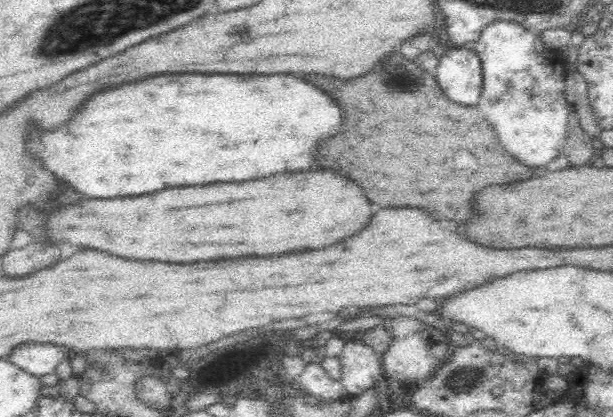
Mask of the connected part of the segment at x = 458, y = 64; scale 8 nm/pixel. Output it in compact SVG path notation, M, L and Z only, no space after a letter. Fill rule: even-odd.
M451 48L437 66L441 90L457 104L477 104L483 90L483 64L477 52Z

